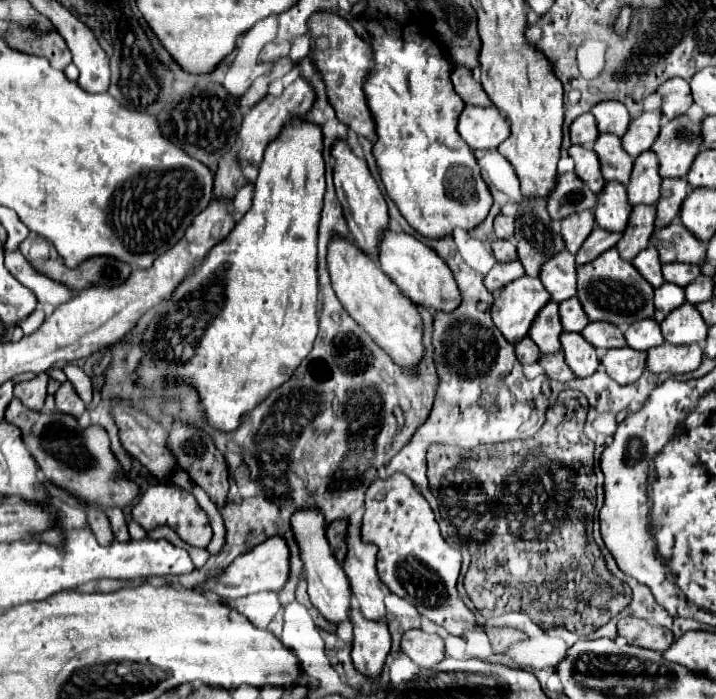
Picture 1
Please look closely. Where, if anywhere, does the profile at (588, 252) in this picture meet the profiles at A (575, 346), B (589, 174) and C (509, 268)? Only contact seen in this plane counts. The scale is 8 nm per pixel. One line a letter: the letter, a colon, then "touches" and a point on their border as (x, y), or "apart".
A: apart
B: apart
C: apart

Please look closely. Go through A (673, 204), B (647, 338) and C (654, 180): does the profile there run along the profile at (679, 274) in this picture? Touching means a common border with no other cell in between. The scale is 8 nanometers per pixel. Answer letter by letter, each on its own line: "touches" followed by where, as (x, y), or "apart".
A: apart
B: apart
C: apart

